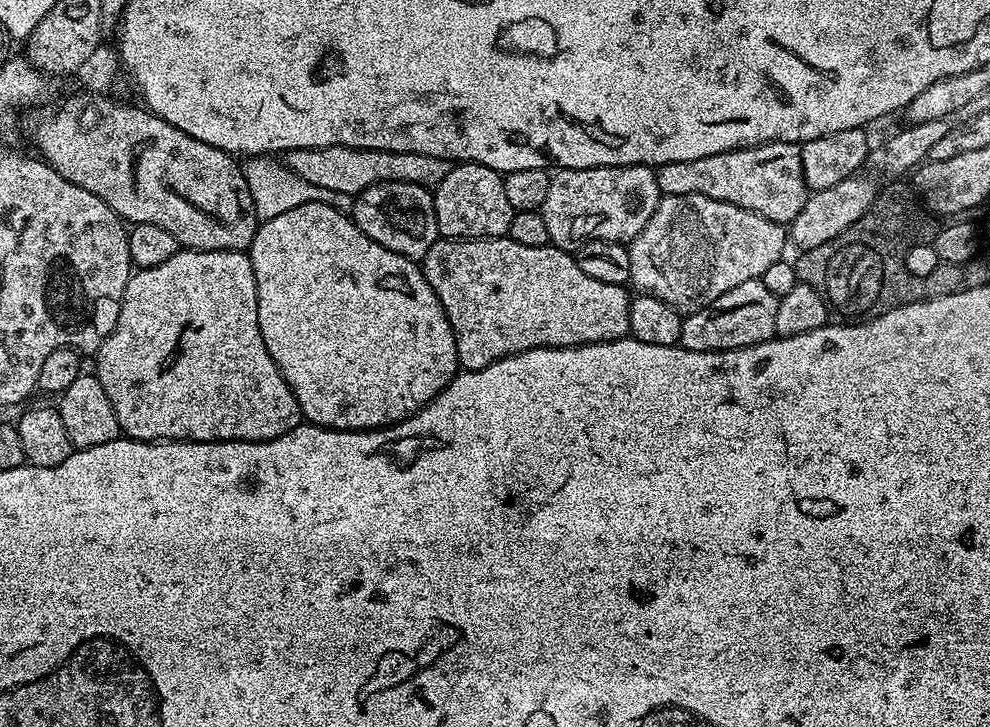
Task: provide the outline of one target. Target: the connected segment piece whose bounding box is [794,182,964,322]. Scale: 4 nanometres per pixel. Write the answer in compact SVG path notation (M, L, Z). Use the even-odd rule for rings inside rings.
M888 182L876 193L874 202L854 226L822 246L803 249L794 260L796 278L808 284L827 302L837 317L852 322L873 320L907 304L942 298L960 291L964 269L958 264L941 262L926 278L912 276L904 265L904 255L915 244L932 244L938 220L924 207L915 191L904 182Z

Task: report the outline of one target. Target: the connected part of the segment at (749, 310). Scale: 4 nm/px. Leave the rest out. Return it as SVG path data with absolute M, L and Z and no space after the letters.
M763 279L742 282L742 286L734 286L734 290L726 290L722 298L714 298L710 306L706 306L697 312L689 312L680 322L679 347L695 352L725 352L735 348L745 348L761 344L776 336L774 322L778 315L778 297L766 290Z

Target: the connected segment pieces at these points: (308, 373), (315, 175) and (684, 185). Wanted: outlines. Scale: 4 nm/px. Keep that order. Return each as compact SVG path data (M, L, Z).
M306 202L306 206L286 210L286 214L278 214L278 218L263 221L257 227L252 247L247 249L247 254L252 259L256 275L258 326L262 330L262 342L266 342L270 358L274 358L274 366L278 366L290 390L294 390L301 417L307 423L317 424L319 428L337 428L343 432L386 428L389 424L402 422L420 411L455 378L460 359L456 353L454 330L446 318L446 310L442 310L442 302L438 302L438 294L434 294L430 282L426 282L421 265L417 261L408 260L402 254L394 254L378 246L378 242L374 242L366 234L362 234L362 230L358 230L351 215L334 210L322 202Z
M350 146L290 150L286 154L286 163L290 171L298 174L298 178L306 178L306 182L322 186L322 190L338 190L338 194L350 194L353 198L370 186L390 182L410 182L432 190L442 182L442 178L446 178L450 167L449 161L430 158L430 154L387 152Z
M758 144L755 148L736 148L732 152L710 154L706 158L694 158L690 162L670 162L655 169L656 181L666 196L702 194L718 202L730 202L762 214L785 226L798 218L798 210L809 198L808 187L802 178L802 158L795 144Z

